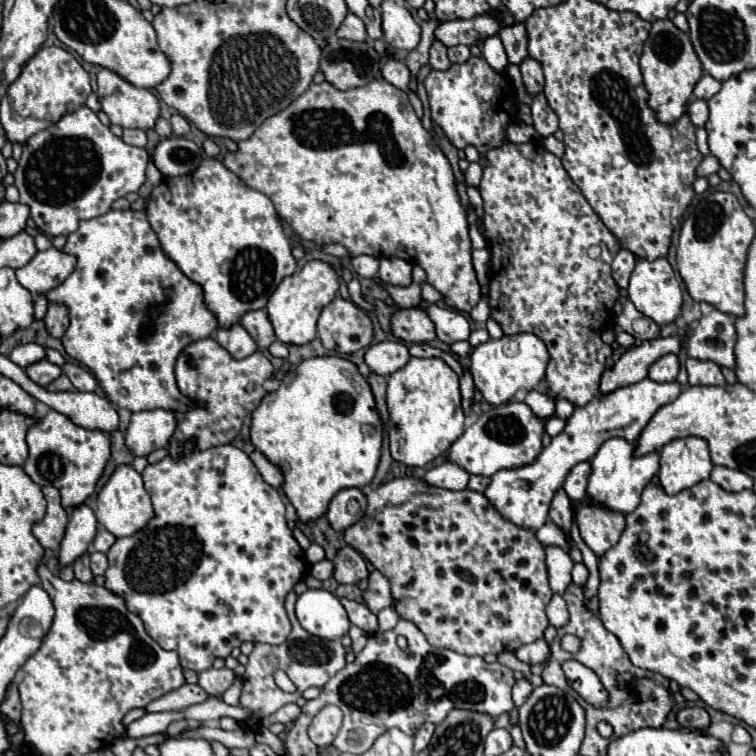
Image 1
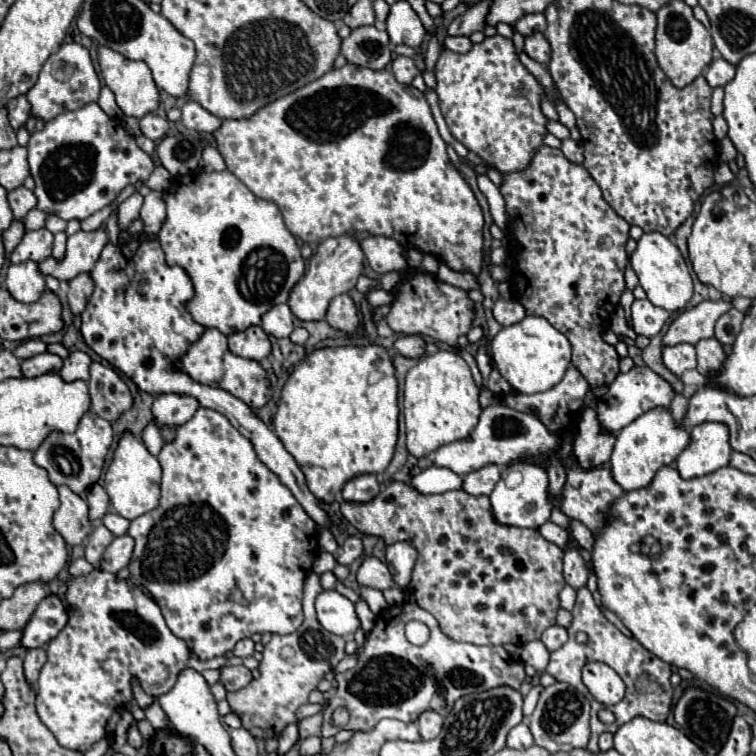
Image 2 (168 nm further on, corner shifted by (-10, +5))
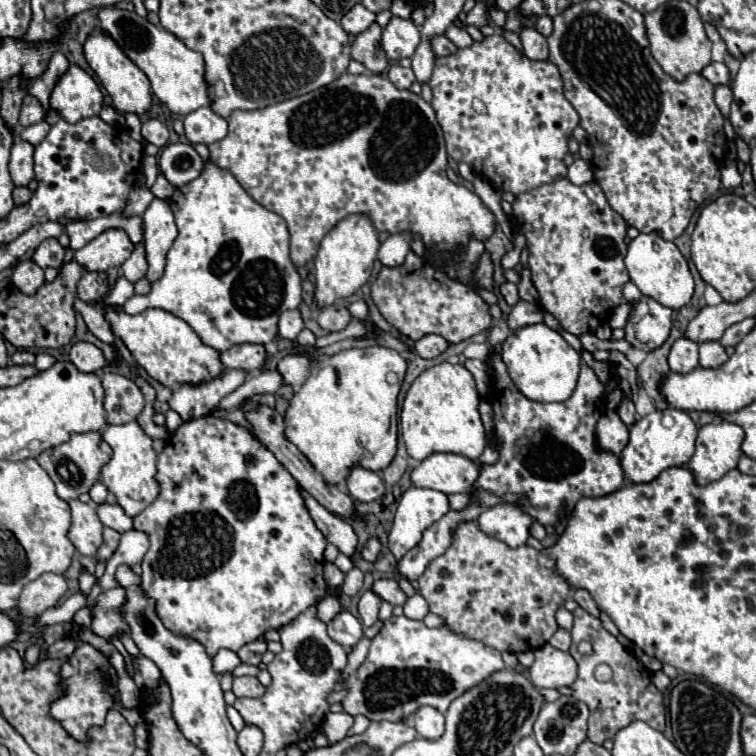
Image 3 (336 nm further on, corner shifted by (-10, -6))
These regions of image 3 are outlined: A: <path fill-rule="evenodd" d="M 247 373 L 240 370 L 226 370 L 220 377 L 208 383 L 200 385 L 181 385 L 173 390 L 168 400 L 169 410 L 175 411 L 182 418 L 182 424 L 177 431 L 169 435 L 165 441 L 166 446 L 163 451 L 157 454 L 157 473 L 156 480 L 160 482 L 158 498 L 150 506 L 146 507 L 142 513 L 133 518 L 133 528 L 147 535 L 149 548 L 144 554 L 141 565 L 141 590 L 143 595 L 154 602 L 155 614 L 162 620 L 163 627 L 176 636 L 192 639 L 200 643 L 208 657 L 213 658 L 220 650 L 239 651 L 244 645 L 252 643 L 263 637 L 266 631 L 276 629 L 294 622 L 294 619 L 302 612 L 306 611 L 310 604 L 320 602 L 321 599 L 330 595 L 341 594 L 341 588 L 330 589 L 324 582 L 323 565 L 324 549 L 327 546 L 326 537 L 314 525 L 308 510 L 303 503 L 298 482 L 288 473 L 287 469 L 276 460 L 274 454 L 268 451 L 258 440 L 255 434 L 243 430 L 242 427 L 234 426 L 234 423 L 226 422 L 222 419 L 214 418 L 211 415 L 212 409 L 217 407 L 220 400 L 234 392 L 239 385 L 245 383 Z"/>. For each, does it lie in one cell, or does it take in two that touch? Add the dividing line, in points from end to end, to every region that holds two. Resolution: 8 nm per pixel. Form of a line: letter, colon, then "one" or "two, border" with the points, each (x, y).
A: two, border (210, 414), (208, 413), (199, 418), (192, 418), (183, 422)

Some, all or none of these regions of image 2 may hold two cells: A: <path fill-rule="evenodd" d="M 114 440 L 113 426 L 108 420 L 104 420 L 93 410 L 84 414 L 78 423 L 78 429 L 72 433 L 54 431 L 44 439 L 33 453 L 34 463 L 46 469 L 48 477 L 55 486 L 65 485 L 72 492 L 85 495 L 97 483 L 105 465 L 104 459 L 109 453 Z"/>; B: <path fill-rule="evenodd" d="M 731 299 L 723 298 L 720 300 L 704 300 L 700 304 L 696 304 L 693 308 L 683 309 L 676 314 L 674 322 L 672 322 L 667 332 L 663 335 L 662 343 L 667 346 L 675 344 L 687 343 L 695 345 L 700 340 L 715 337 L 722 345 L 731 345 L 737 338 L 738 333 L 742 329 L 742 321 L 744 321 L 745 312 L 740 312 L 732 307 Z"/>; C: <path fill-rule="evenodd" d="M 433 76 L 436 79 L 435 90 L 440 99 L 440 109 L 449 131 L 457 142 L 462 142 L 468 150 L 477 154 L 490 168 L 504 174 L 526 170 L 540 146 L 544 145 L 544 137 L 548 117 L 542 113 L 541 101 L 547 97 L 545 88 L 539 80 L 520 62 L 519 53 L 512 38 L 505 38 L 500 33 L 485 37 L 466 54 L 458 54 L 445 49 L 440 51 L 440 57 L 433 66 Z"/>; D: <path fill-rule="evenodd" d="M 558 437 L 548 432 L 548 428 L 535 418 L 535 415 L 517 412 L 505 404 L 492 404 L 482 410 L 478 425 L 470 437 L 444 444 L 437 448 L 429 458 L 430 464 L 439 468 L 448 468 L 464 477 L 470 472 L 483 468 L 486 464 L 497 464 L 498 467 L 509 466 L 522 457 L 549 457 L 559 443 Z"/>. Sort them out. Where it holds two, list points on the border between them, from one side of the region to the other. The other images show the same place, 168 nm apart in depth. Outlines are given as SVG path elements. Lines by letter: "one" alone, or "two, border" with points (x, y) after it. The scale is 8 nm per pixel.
A: one
B: two, border (732, 308), (728, 309), (715, 322), (715, 336)
C: one
D: one

